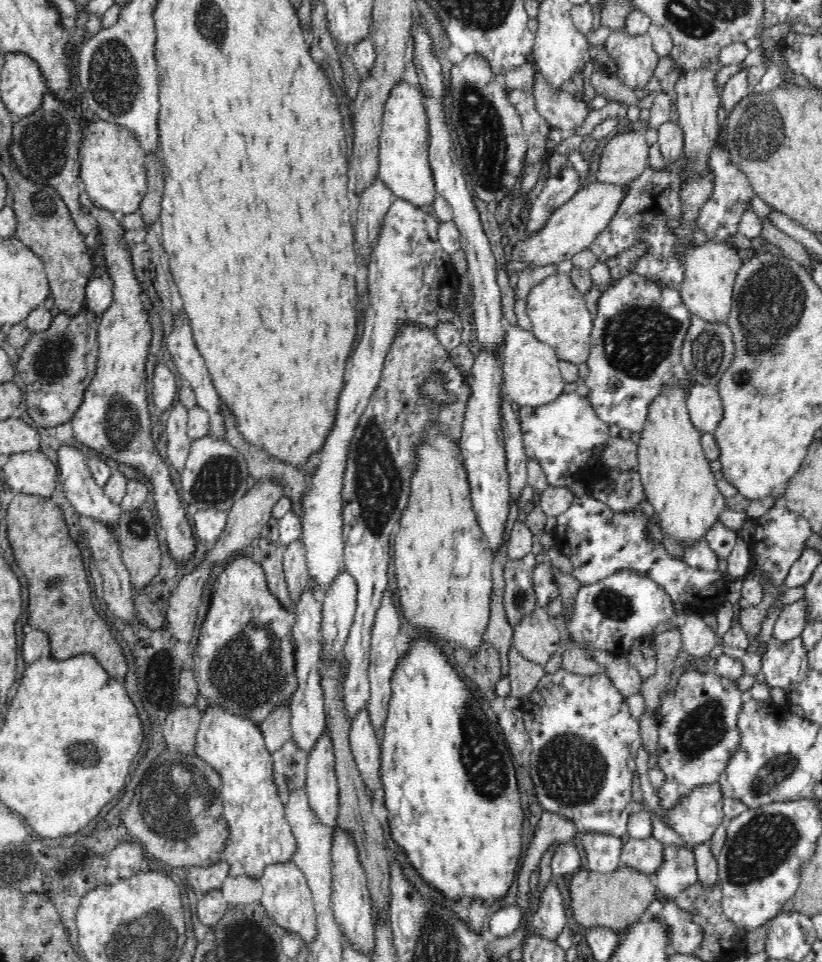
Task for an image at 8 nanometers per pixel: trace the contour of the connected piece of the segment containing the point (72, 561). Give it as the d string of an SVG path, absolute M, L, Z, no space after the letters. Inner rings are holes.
M17 494L8 504L6 514L8 540L14 552L15 562L28 582L28 625L48 633L50 652L57 659L72 658L74 655L90 653L101 662L102 667L114 678L123 678L128 672L128 662L122 647L112 636L110 626L94 612L90 578L86 576L86 562L82 561L82 550L76 546L66 527L65 516L56 502L41 495Z

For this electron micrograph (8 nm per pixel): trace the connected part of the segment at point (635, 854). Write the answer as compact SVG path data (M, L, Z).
M653 836L642 840L630 838L623 844L620 860L621 866L632 867L654 878L663 861L663 845Z

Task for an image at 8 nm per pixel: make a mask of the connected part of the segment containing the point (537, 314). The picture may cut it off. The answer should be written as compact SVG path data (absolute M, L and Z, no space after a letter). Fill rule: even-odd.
M569 273L547 276L544 282L534 286L526 298L526 313L531 322L531 331L540 342L551 346L557 357L566 362L586 362L590 354L590 334L593 333L592 314L580 293L572 283Z

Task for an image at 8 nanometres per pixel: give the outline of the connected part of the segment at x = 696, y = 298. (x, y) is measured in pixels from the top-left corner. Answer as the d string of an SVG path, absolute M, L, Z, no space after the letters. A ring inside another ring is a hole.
M707 240L702 246L694 246L684 257L685 278L679 292L686 308L692 315L696 315L706 322L726 322L731 309L735 278L743 263L738 255L738 249L729 242Z

